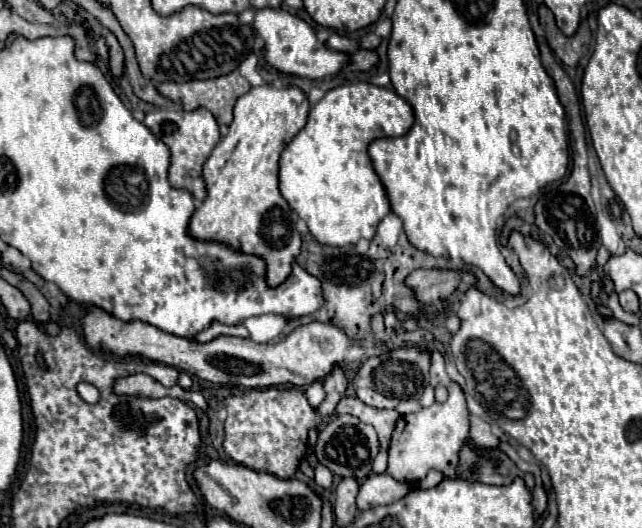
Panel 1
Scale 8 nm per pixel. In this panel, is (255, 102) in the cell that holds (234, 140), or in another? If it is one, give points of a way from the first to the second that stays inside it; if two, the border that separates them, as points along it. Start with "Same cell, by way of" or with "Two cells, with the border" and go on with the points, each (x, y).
Same cell, by way of (248, 102)

